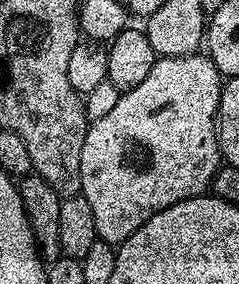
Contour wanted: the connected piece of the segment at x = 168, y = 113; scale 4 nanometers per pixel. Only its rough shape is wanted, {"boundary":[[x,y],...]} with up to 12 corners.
{"boundary":[[158,57],[89,122],[80,195],[117,247],[220,167],[222,74]]}

